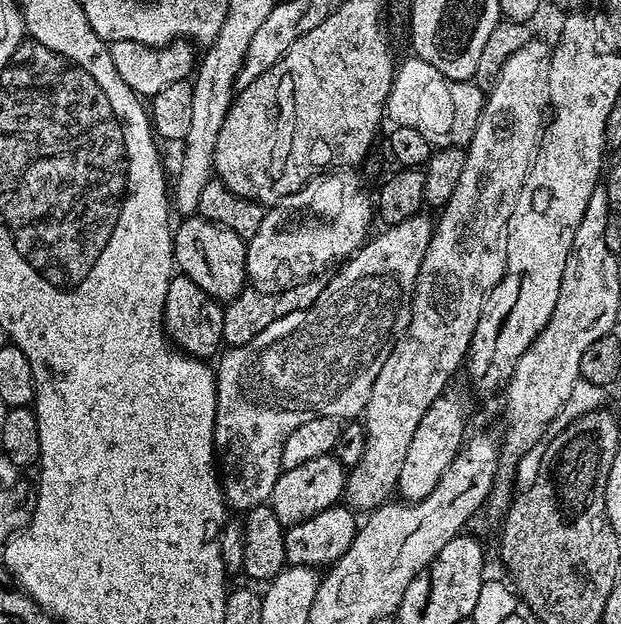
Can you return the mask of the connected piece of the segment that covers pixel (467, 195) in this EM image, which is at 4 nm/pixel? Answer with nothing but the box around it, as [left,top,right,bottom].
[344,38,552,512]

